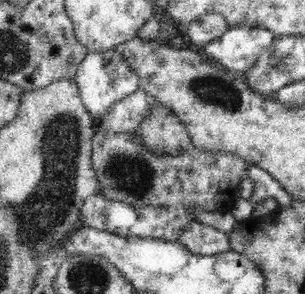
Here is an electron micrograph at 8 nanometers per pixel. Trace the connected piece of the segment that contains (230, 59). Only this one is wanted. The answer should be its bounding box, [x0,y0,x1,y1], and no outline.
[202,27,274,76]

